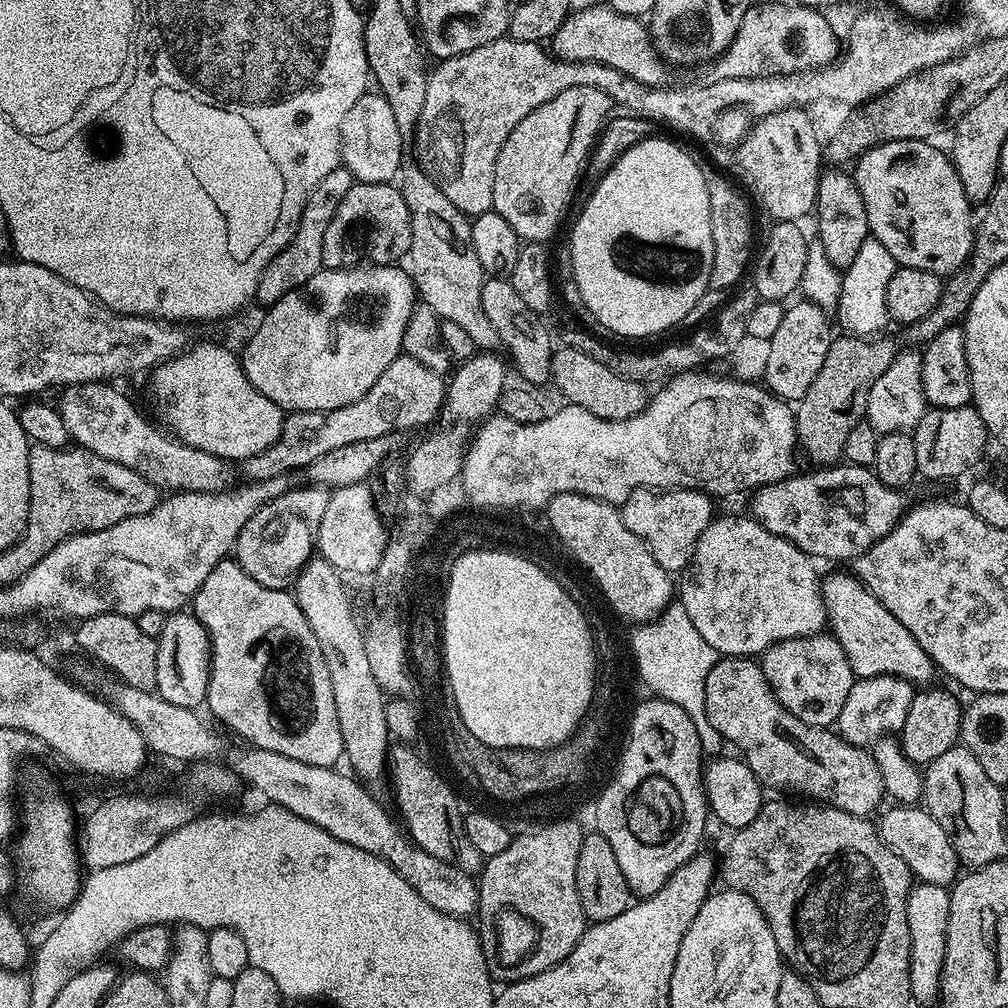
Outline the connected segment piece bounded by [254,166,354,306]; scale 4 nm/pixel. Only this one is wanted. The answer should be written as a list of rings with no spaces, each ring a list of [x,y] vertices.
[[[341,166],[330,170],[330,174],[326,174],[326,178],[318,182],[318,186],[314,186],[310,198],[306,198],[306,206],[302,210],[294,238],[270,261],[266,270],[262,270],[262,278],[258,278],[258,290],[254,297],[257,305],[260,303],[270,306],[278,302],[322,271],[322,238],[326,238],[326,229],[330,226],[330,218],[334,218],[334,210],[338,210],[338,202],[346,198],[346,190],[350,190],[353,183],[350,170]]]

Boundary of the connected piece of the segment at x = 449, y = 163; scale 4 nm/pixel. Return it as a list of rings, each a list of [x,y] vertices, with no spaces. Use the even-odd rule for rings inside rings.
[[[511,38],[503,40],[495,40],[486,46],[478,46],[474,50],[470,50],[466,54],[458,54],[452,56],[449,60],[439,61],[435,65],[436,69],[431,69],[428,77],[428,85],[426,86],[426,102],[422,106],[422,114],[416,119],[416,135],[414,137],[414,145],[416,144],[415,163],[420,165],[420,169],[428,175],[433,182],[442,190],[442,194],[446,194],[446,198],[450,198],[450,202],[454,202],[454,206],[458,206],[458,210],[463,212],[469,218],[475,218],[482,215],[483,212],[492,211],[492,199],[494,198],[494,162],[496,155],[506,142],[506,138],[510,138],[510,130],[514,130],[514,126],[518,126],[518,122],[522,122],[522,118],[526,118],[526,114],[530,114],[530,110],[534,110],[538,106],[542,106],[542,102],[550,102],[550,98],[554,98],[558,94],[562,94],[562,90],[570,90],[574,86],[594,86],[598,90],[602,90],[613,104],[621,104],[634,110],[635,116],[644,117],[650,121],[660,122],[664,119],[666,123],[673,124],[680,132],[689,132],[694,138],[704,140],[704,142],[714,142],[714,134],[716,134],[716,126],[718,126],[718,116],[722,116],[723,112],[716,112],[716,120],[712,120],[712,128],[700,128],[700,120],[704,120],[704,116],[708,116],[708,104],[704,104],[704,96],[708,96],[708,92],[686,92],[682,88],[674,91],[672,101],[664,108],[664,99],[667,98],[667,87],[652,87],[642,82],[638,82],[634,78],[622,74],[618,70],[614,70],[605,64],[598,62],[586,62],[585,60],[557,60],[551,51],[546,50],[544,44],[535,44],[534,42],[518,42]]]

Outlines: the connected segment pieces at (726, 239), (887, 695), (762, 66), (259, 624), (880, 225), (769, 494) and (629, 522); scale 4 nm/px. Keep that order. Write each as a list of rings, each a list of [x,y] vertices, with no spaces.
[[[708,176],[706,182],[706,190],[710,194],[710,234],[714,234],[714,266],[710,270],[709,289],[725,290],[724,288],[735,289],[740,279],[744,276],[744,271],[749,271],[750,261],[754,256],[754,248],[752,252],[752,208],[749,197],[735,183],[731,184],[724,176]]]
[[[865,676],[857,679],[838,714],[835,727],[851,744],[871,746],[883,735],[900,733],[913,695],[913,684],[900,676]]]
[[[753,3],[738,26],[734,42],[711,65],[712,80],[795,77],[809,70],[825,67],[837,59],[842,44],[836,41],[836,32],[823,11],[805,8],[803,3]]]
[[[225,558],[210,570],[206,582],[202,582],[192,597],[190,608],[208,631],[208,640],[212,643],[206,708],[253,748],[286,754],[286,758],[306,762],[306,766],[339,765],[344,756],[344,739],[338,726],[330,670],[322,646],[318,638],[314,638],[314,630],[310,630],[295,595],[283,588],[267,588],[262,582],[254,582],[235,559]]]
[[[891,140],[885,144],[876,144],[860,153],[855,161],[854,179],[866,202],[866,218],[871,239],[882,242],[890,250],[890,258],[896,260],[902,268],[926,270],[938,277],[947,278],[968,261],[972,253],[974,237],[974,216],[962,178],[952,164],[951,155],[923,140]]]
[[[847,462],[824,466],[805,476],[793,474],[777,484],[764,484],[752,496],[751,519],[798,550],[820,560],[855,561],[882,539],[904,517],[910,500],[903,491],[887,488],[872,468]]]
[[[637,488],[619,505],[620,517],[630,530],[654,554],[654,562],[670,574],[683,573],[692,560],[698,538],[712,525],[713,497],[693,488]]]

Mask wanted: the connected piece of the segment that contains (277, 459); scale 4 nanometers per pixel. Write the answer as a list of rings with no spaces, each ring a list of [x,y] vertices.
[[[401,354],[394,358],[394,362],[390,362],[390,366],[386,366],[382,378],[378,378],[378,382],[374,382],[374,386],[362,394],[362,398],[325,412],[310,410],[287,413],[284,429],[280,431],[278,439],[262,454],[254,454],[243,460],[242,468],[252,482],[285,476],[288,472],[297,472],[299,468],[318,462],[318,458],[322,458],[322,454],[330,454],[330,450],[342,450],[342,446],[350,446],[354,442],[392,436],[407,428],[435,425],[445,408],[445,377],[430,370],[430,366],[422,366],[418,358]]]

